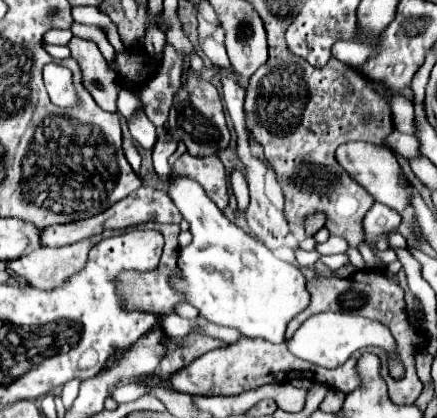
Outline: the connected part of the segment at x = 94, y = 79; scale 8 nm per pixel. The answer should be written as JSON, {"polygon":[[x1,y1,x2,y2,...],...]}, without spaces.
{"polygon":[[73,37,67,43,67,47,71,49,71,57,79,63,79,67,83,71,83,85,93,95,93,99,97,101,97,105,103,111,117,111,117,95,121,91,121,83,119,83,119,77,109,69,109,65,107,65,105,57,101,55,99,47,93,41,87,41,87,39,81,39,81,37]]}

